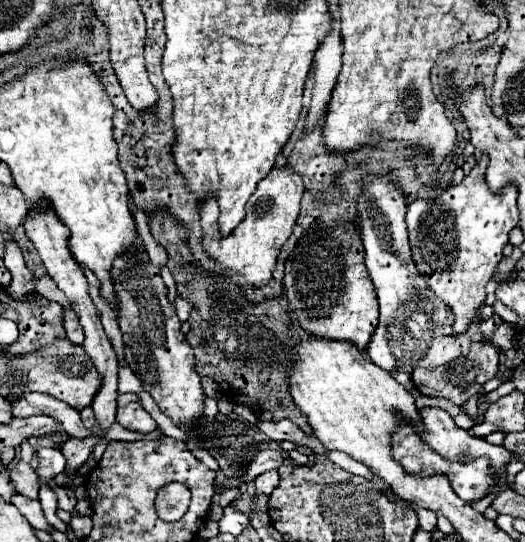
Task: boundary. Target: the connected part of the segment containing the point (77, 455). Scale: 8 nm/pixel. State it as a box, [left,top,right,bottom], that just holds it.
[62,436,102,482]

